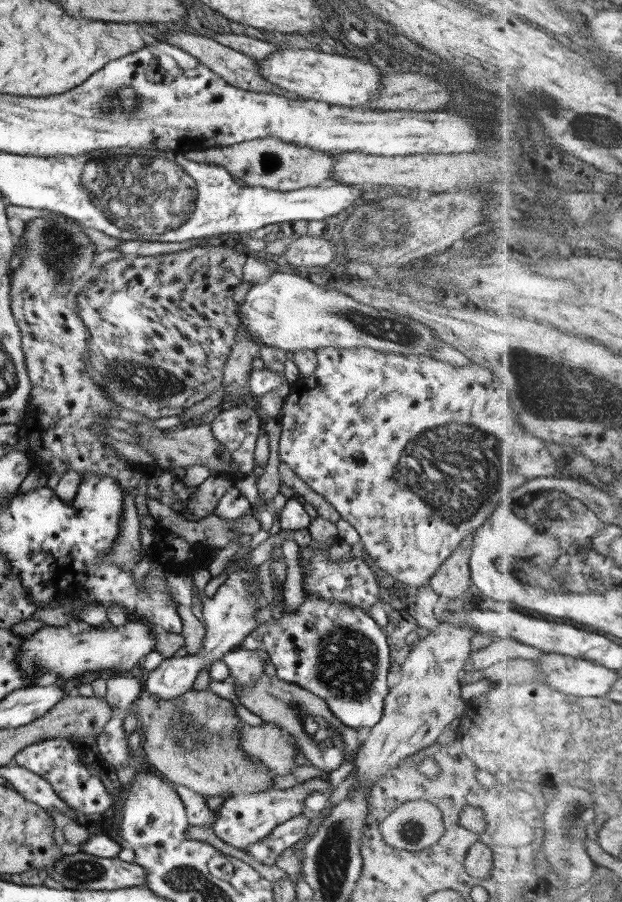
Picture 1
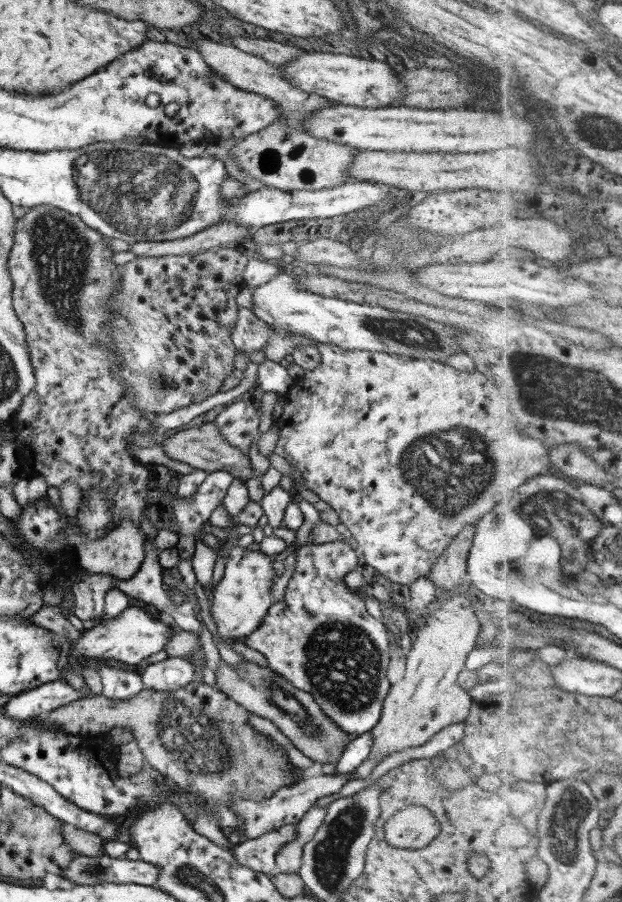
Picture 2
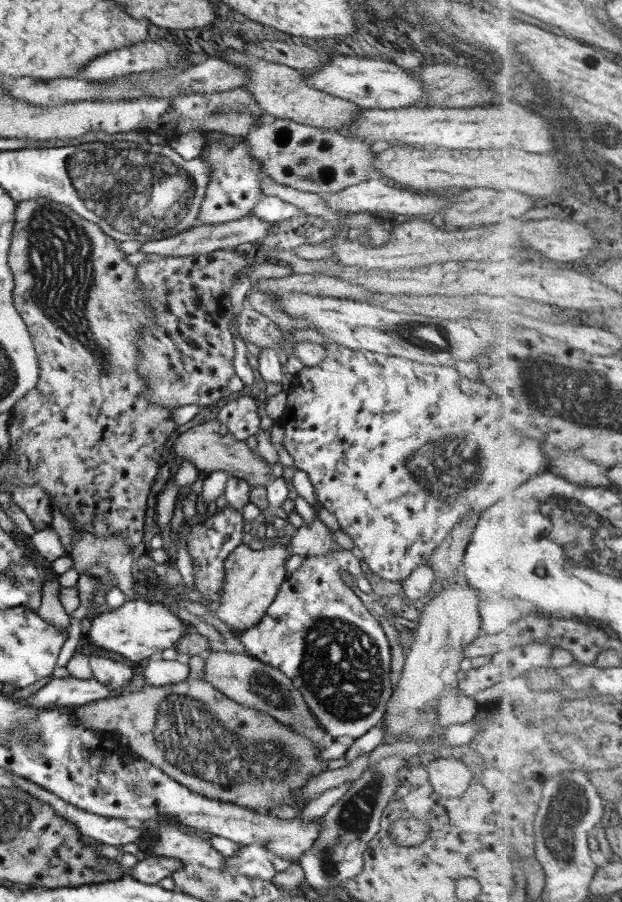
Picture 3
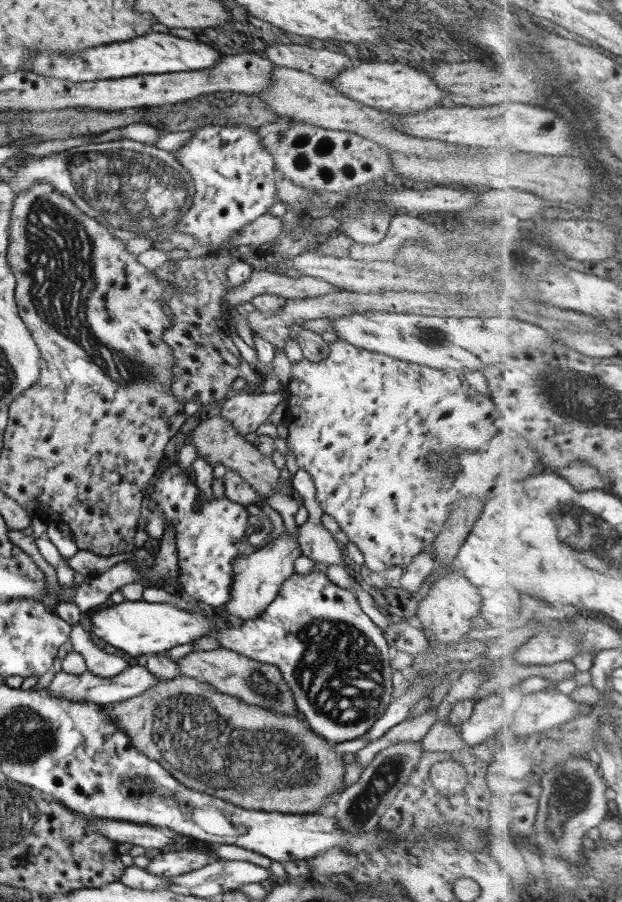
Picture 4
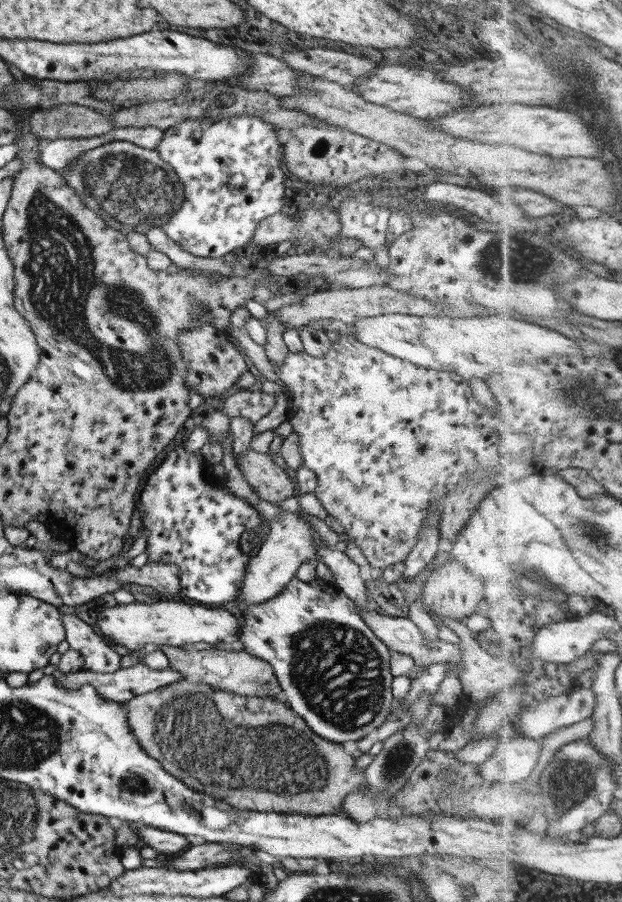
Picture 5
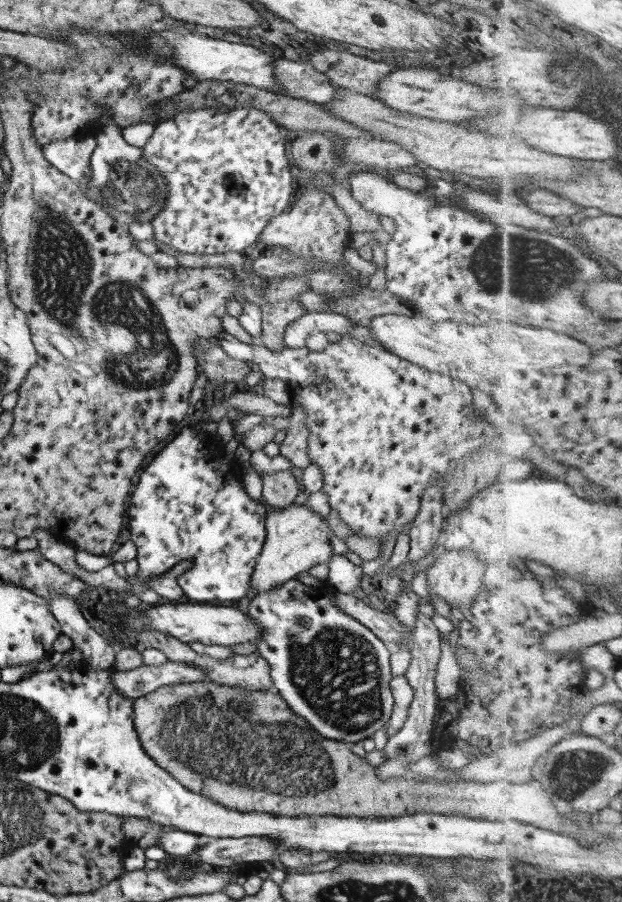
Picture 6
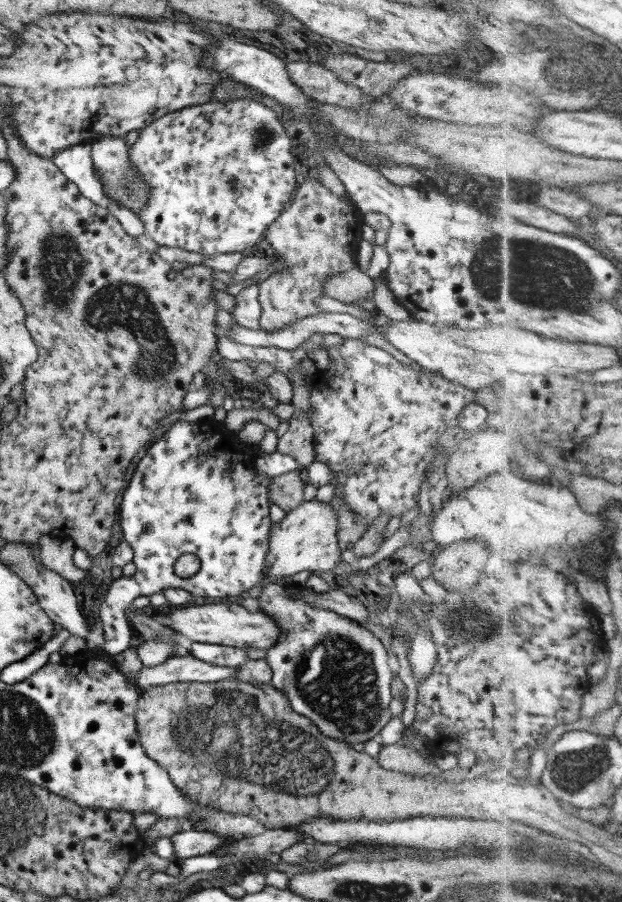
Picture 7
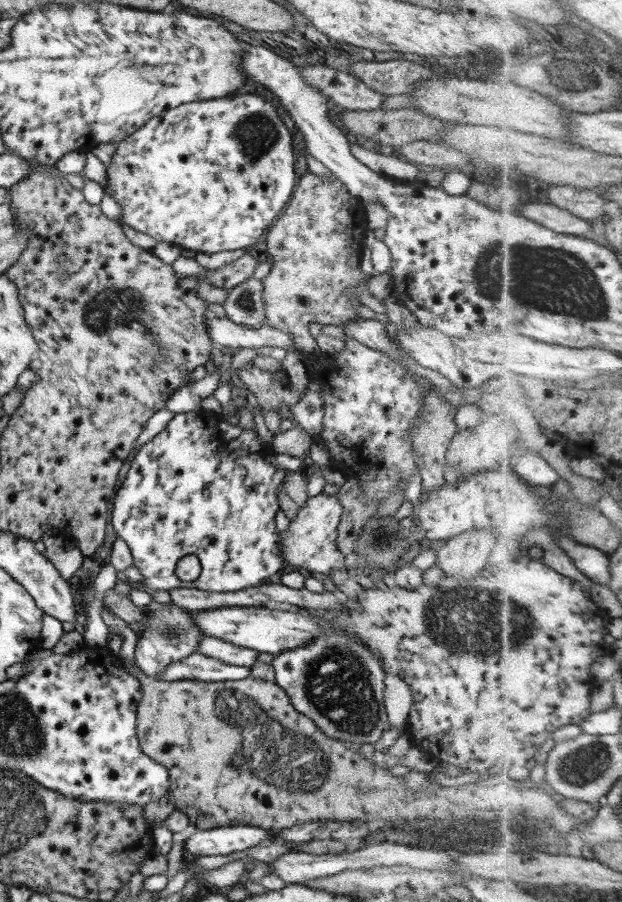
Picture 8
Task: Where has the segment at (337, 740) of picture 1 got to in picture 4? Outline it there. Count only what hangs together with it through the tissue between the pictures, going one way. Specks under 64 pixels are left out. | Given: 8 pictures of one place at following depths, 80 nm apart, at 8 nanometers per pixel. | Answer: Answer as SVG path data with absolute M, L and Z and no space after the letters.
M223 646L210 651L190 651L178 658L176 665L181 677L199 683L206 682L220 693L234 696L245 704L261 706L281 716L291 715L303 721L302 714L293 703L292 692L288 690L276 666L257 662Z

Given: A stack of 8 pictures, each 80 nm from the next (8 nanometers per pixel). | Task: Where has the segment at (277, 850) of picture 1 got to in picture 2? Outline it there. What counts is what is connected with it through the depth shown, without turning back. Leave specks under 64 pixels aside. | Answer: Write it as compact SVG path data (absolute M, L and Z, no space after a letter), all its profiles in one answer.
M286 824L276 831L244 840L241 844L233 847L231 853L241 866L246 866L261 874L270 876L275 872L275 852L279 850L280 846L295 839L297 832L296 824Z

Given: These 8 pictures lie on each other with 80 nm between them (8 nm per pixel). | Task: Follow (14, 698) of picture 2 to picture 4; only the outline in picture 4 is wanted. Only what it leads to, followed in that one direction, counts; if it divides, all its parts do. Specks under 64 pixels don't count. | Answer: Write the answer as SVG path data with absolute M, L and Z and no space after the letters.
M128 665L124 671L111 678L98 677L87 670L83 674L67 674L60 670L53 675L47 690L50 696L61 697L64 698L63 700L93 702L93 704L105 705L141 694L141 692L157 683L158 678L152 675L144 666Z

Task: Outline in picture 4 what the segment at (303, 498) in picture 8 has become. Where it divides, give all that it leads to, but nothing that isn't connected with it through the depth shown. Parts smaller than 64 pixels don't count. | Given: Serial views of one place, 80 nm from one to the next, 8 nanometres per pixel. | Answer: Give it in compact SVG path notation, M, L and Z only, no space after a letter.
M219 415L203 420L191 431L184 443L192 444L198 457L204 459L209 466L215 466L219 462L226 470L233 470L261 497L268 498L277 489L277 483L280 482L280 470L275 468L271 458L260 454L252 444L246 442L233 430L233 426L227 420Z

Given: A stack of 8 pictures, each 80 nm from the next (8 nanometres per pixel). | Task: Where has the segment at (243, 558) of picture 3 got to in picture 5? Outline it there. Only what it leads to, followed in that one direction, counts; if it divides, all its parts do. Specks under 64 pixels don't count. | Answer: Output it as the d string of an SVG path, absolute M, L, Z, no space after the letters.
M227 436L221 443L223 450L221 465L224 469L224 483L222 485L229 490L229 494L241 498L243 502L255 508L265 520L269 521L270 525L269 533L264 542L260 544L259 550L247 561L245 575L240 582L240 595L236 600L239 600L239 609L245 614L249 605L259 604L279 594L280 590L283 590L295 577L301 564L315 561L317 547L314 545L314 536L316 536L316 532L298 512L282 512L273 503L259 499L259 496L247 485L247 481L235 464L231 446L232 440L232 437Z

